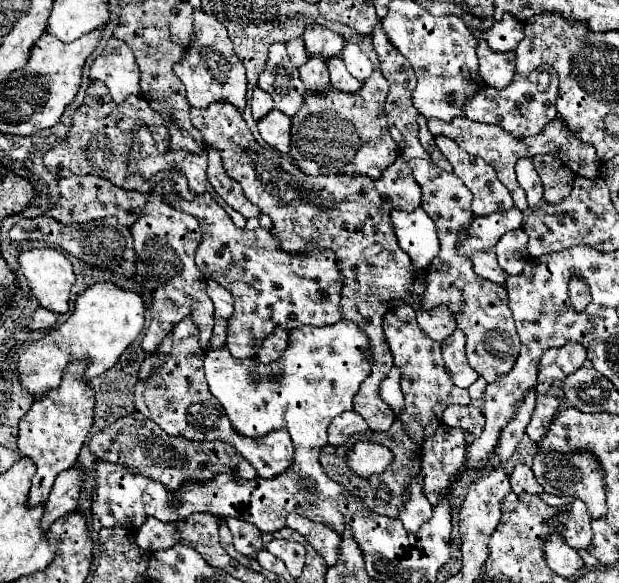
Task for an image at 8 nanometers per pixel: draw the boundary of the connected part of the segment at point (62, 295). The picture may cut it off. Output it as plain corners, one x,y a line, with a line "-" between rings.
28,249
18,255
18,265
36,295
40,307
52,313
68,311
68,295
74,285
72,263
56,249

